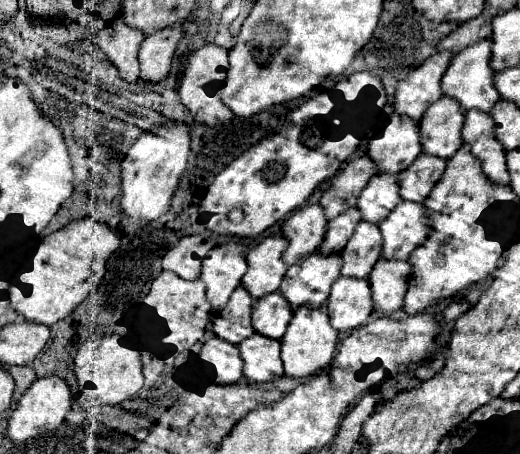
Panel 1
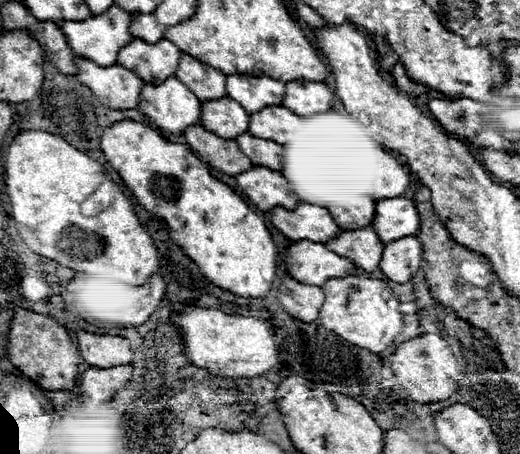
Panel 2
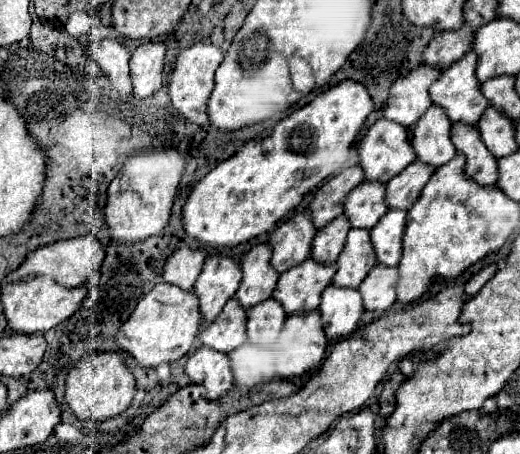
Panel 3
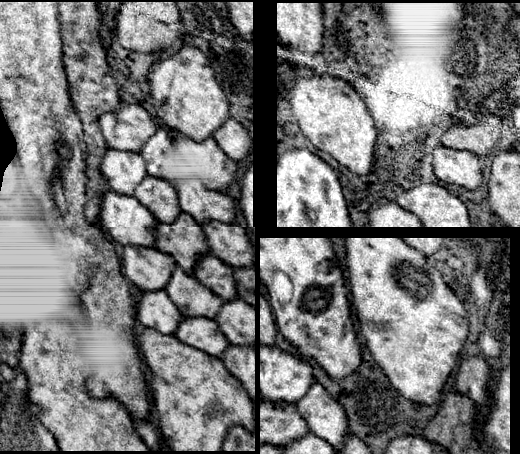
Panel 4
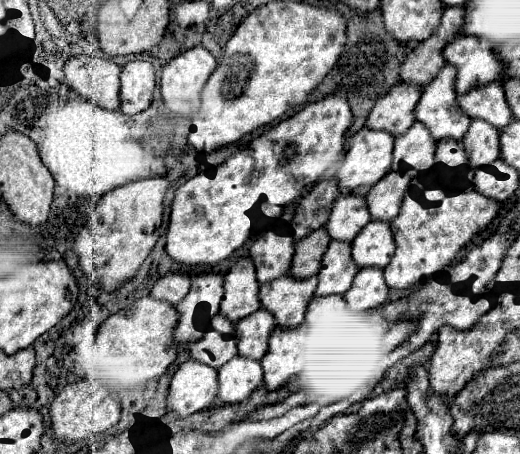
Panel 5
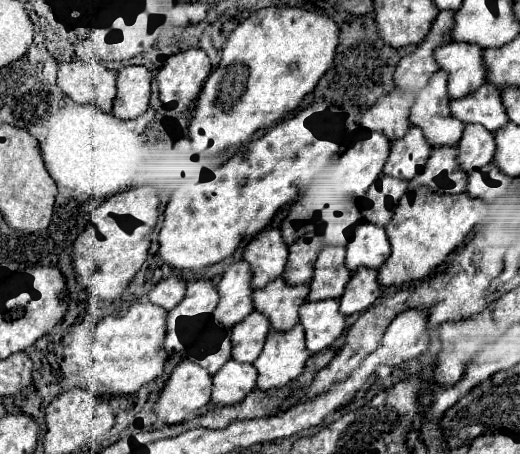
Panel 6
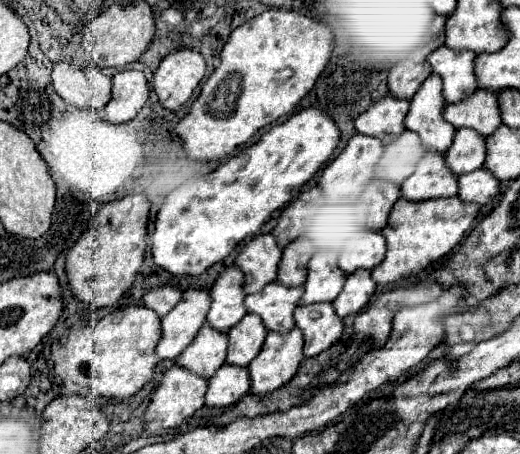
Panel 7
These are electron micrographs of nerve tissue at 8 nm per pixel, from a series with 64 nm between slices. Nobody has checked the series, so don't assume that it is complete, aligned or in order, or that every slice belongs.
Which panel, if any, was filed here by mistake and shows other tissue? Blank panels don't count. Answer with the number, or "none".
none

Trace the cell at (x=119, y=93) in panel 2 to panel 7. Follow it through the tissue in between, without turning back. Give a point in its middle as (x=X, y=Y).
(x=385, y=121)

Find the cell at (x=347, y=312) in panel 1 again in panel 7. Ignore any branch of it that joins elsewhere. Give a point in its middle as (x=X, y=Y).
(x=322, y=329)

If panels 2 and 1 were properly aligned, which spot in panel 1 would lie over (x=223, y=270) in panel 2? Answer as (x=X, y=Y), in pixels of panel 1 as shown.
(x=221, y=186)

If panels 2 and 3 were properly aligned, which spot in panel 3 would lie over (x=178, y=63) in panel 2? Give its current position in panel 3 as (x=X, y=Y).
(x=431, y=160)

